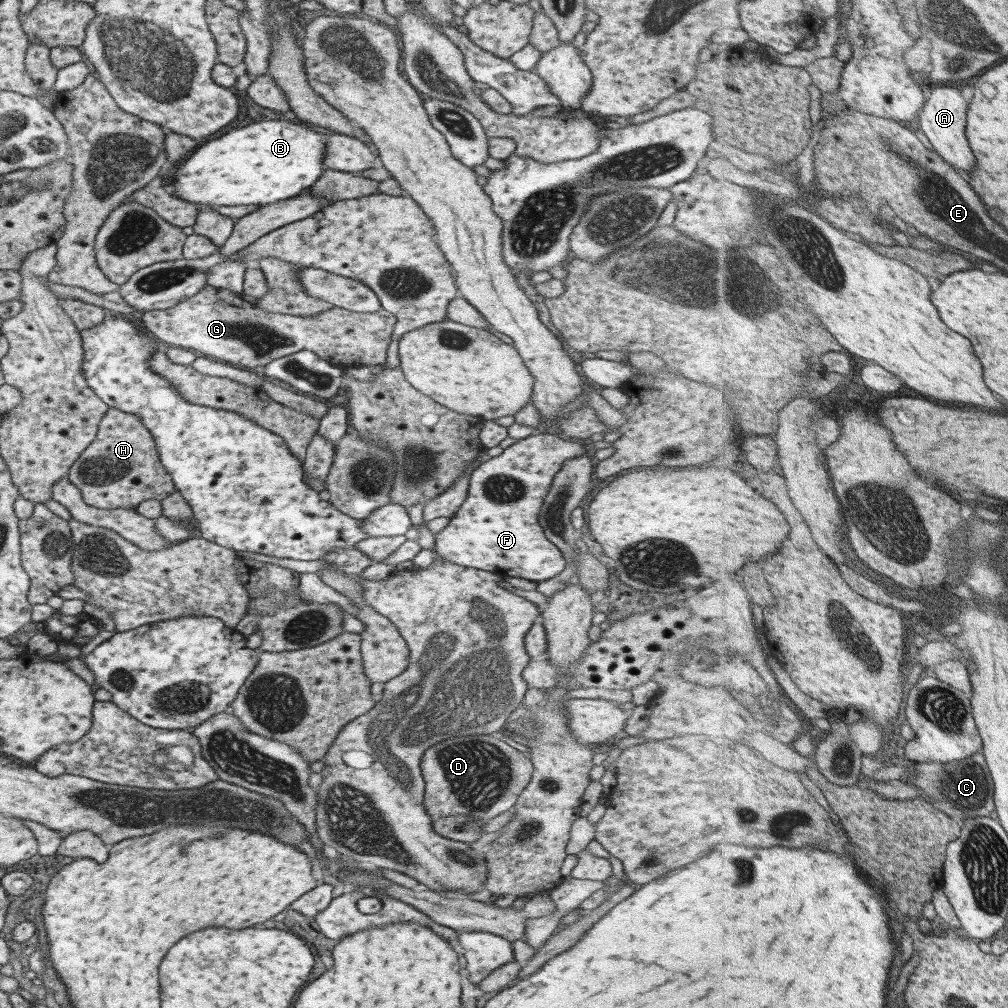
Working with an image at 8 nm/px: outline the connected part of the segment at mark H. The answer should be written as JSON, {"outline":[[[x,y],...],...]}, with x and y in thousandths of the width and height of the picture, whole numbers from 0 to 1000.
{"outline":[[[107,404],[98,418],[94,435],[80,448],[78,454],[68,463],[66,475],[79,486],[79,492],[85,501],[97,505],[116,503],[134,505],[142,496],[162,496],[173,487],[173,480],[167,468],[162,464],[151,431],[144,425],[136,412]]]}

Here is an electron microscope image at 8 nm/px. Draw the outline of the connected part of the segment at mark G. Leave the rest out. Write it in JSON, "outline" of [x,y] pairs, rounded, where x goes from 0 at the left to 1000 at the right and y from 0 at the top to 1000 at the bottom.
{"outline":[[[205,282],[189,296],[164,308],[142,309],[134,317],[160,343],[188,346],[249,367],[299,347],[311,349],[332,364],[380,362],[393,318],[382,307],[360,311],[332,304],[310,314],[273,312],[253,305],[226,287]]]}

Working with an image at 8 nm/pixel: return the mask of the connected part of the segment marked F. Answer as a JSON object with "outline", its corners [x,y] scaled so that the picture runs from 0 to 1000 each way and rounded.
{"outline":[[[534,430],[532,432],[525,432],[521,435],[511,437],[509,440],[503,442],[501,445],[497,447],[497,450],[490,452],[489,454],[485,454],[482,457],[479,457],[477,460],[474,460],[464,472],[464,481],[463,488],[460,494],[460,497],[457,499],[457,502],[453,505],[453,508],[449,512],[446,512],[445,518],[442,523],[438,526],[436,526],[429,533],[426,533],[432,541],[428,546],[426,545],[417,545],[414,548],[414,551],[408,556],[411,563],[415,563],[418,564],[422,564],[428,563],[430,557],[434,557],[434,555],[438,555],[438,557],[443,557],[445,559],[453,560],[457,563],[471,563],[477,566],[484,566],[487,568],[493,568],[497,571],[497,573],[517,573],[519,575],[525,575],[535,579],[539,576],[543,576],[553,569],[559,566],[559,562],[561,558],[559,554],[557,554],[557,548],[555,548],[554,544],[547,540],[545,536],[541,536],[540,528],[538,527],[537,521],[534,519],[534,510],[538,501],[539,493],[545,484],[546,478],[548,474],[551,472],[551,469],[555,466],[555,463],[558,461],[558,458],[561,455],[565,455],[574,451],[580,451],[579,447],[581,444],[585,444],[585,441],[581,439],[577,439],[576,441],[572,441],[572,439],[568,439],[567,438],[561,438],[556,434],[553,434],[551,431],[545,430]]]}

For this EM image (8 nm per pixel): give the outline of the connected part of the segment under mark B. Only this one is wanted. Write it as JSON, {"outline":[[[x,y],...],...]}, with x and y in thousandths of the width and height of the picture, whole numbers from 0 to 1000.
{"outline":[[[261,119],[227,129],[190,149],[170,173],[167,190],[189,203],[261,204],[295,194],[318,170],[322,136],[297,120]]]}

